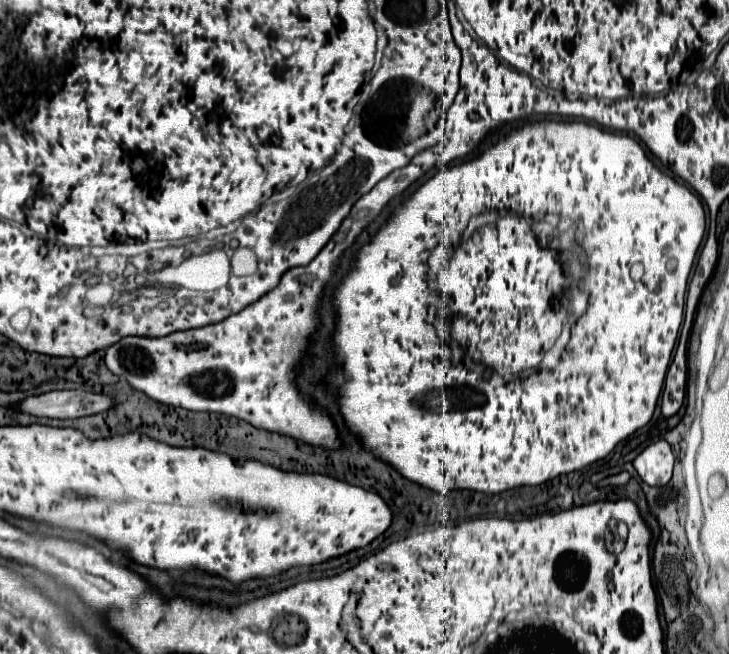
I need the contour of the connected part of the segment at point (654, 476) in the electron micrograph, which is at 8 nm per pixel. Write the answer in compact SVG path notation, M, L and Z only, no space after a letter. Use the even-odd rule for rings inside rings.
M665 440L647 446L633 460L633 466L639 472L641 480L647 482L649 486L665 486L671 480L673 464L675 464L675 456Z

